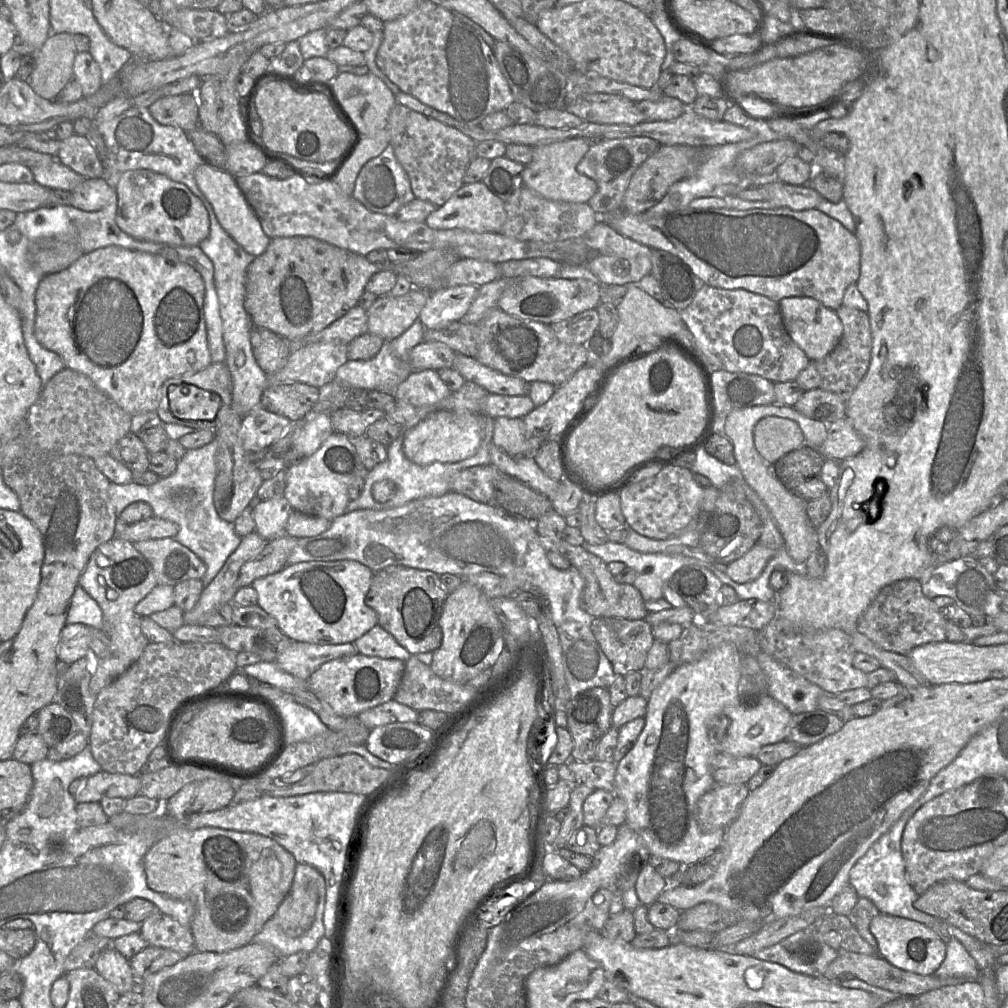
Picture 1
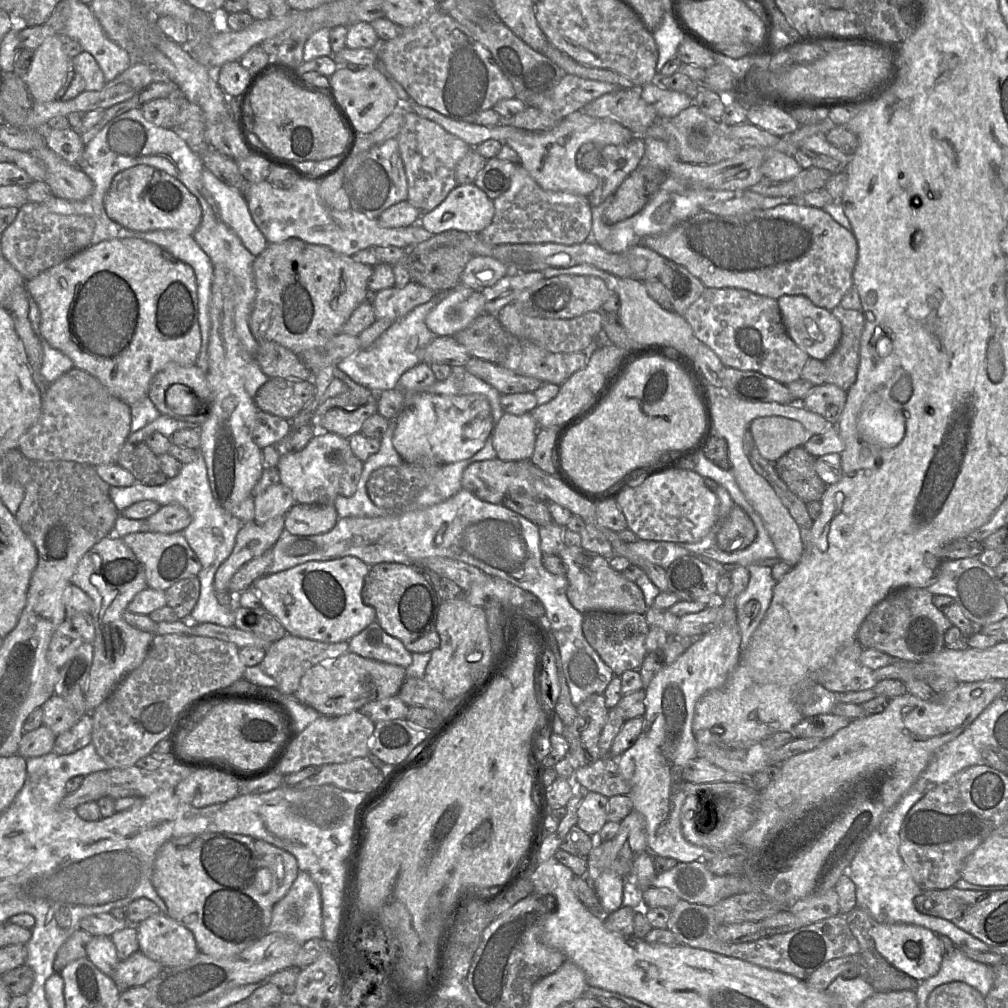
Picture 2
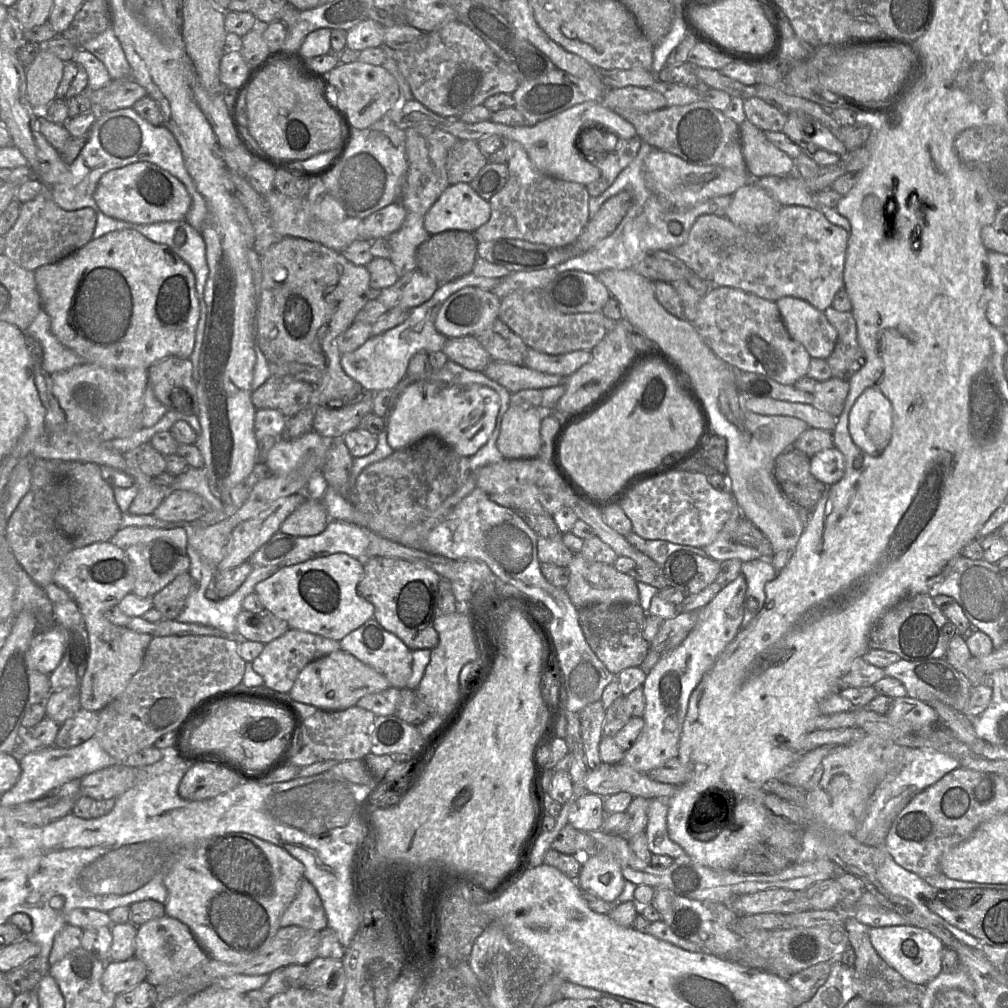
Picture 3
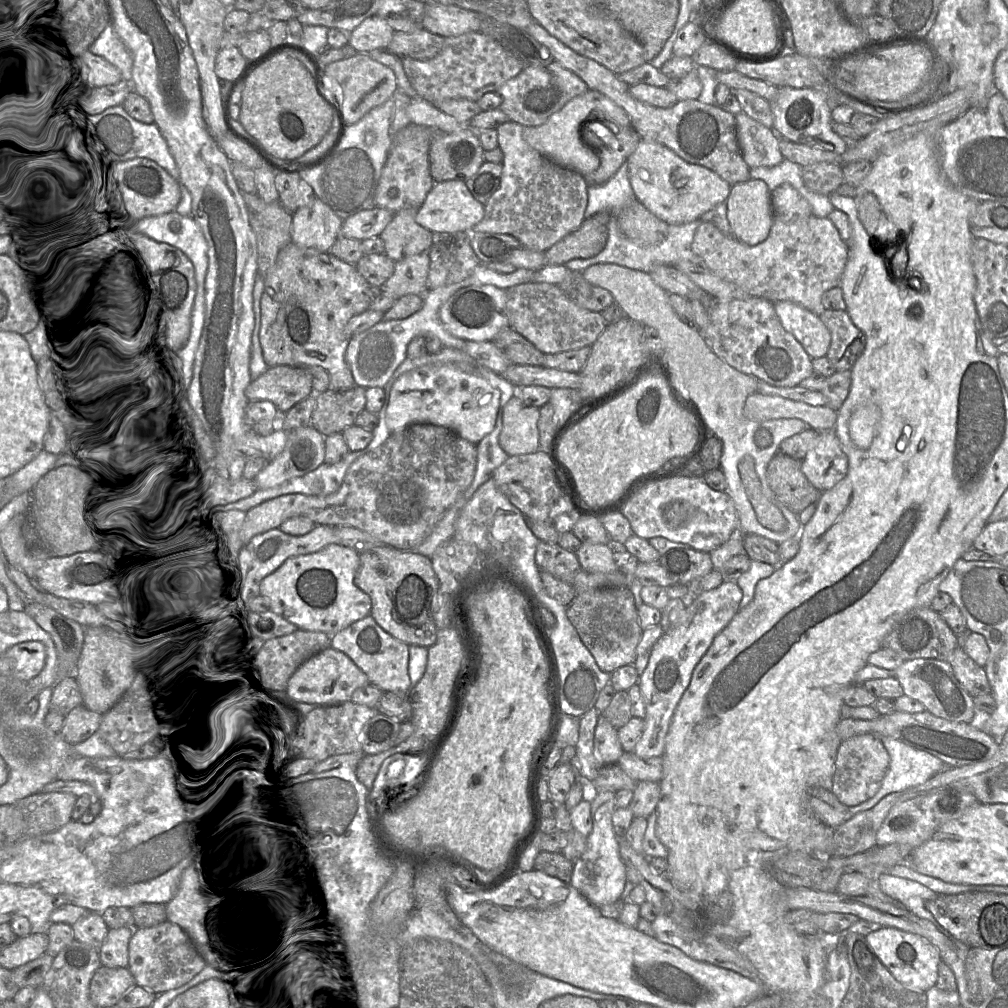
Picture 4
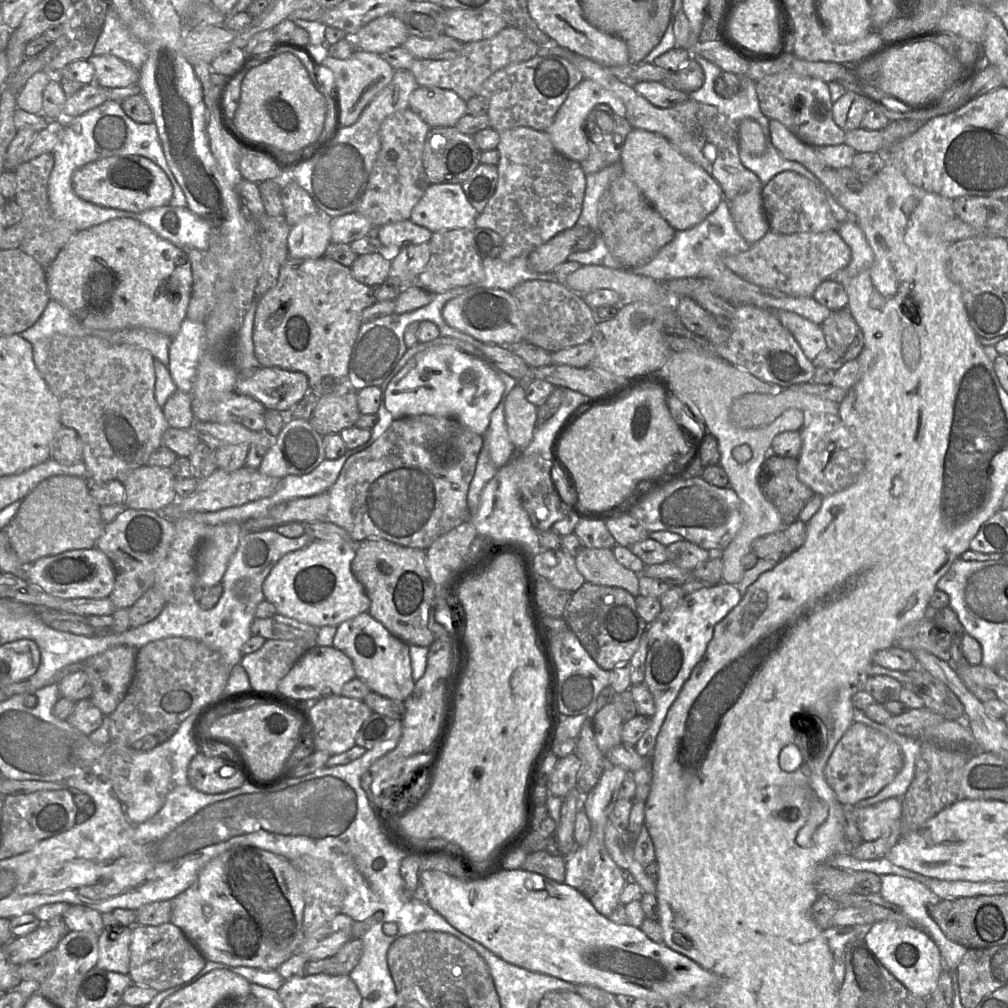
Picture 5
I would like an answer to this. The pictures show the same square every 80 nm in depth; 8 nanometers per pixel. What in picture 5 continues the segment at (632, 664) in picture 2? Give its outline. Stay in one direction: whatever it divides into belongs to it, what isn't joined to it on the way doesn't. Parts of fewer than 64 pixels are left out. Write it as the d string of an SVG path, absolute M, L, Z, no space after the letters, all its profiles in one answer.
M587 581L573 592L563 618L596 663L609 671L630 661L647 628L647 622L637 611L636 597L630 592Z

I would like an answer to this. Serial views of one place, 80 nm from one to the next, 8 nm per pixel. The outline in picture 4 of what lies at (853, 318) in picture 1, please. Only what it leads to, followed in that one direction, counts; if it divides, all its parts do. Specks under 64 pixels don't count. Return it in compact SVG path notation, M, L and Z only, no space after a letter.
M824 310L819 316L831 334L826 354L836 371L852 370L865 349L865 339L846 310Z

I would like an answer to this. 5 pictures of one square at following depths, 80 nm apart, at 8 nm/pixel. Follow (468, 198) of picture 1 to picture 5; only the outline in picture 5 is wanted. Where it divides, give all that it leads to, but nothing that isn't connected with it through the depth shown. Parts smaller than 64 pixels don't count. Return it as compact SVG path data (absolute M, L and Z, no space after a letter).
M459 183L430 184L412 209L410 220L431 232L473 228L478 216Z

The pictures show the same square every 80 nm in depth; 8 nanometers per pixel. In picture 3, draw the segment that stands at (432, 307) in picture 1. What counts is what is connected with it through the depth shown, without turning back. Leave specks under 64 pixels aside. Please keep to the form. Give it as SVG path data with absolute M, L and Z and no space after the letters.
M465 287L449 296L440 307L435 327L447 338L476 336L497 318L501 299L478 287Z

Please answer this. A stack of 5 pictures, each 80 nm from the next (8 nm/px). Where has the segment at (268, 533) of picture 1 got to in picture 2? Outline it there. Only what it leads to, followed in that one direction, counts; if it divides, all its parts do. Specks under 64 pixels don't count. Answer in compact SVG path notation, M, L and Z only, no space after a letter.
M279 483L257 495L254 501L254 521L262 524L276 516L285 516L295 504L290 488Z

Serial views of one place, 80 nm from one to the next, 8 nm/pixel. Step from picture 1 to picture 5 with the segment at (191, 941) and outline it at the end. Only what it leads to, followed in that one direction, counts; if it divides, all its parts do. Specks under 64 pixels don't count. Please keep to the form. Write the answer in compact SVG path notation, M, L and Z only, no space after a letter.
M170 921L158 926L134 925L129 958L129 976L132 982L158 992L191 980L204 968L207 961L183 931Z

